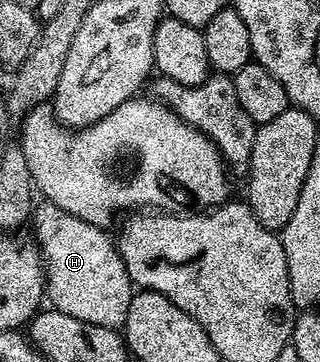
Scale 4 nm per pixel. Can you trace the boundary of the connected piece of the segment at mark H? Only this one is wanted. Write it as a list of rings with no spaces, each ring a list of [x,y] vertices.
[[[49,202],[35,207],[32,225],[37,247],[44,265],[44,292],[52,303],[53,311],[72,314],[80,322],[121,329],[128,318],[128,306],[136,291],[124,266],[115,241],[106,237],[101,228],[92,226],[68,210]]]

